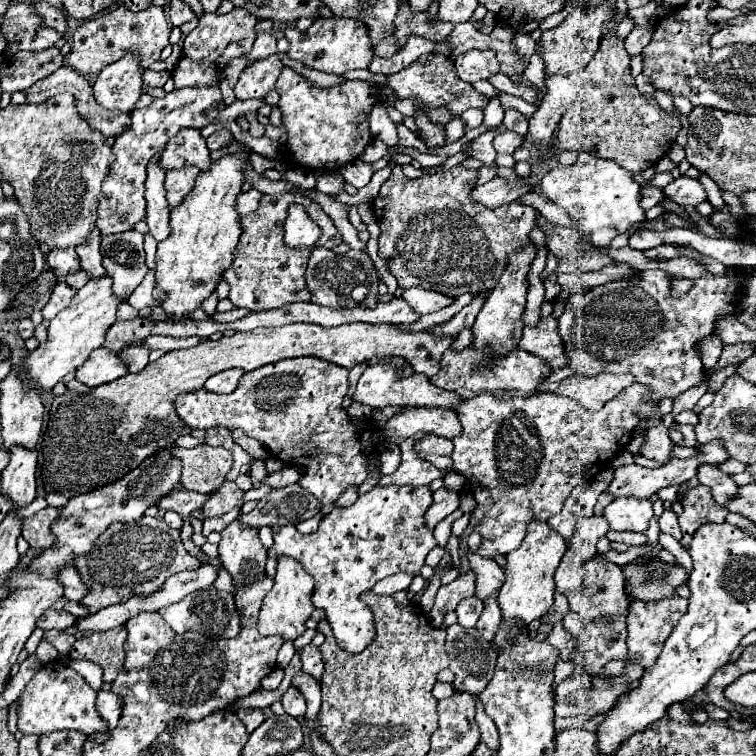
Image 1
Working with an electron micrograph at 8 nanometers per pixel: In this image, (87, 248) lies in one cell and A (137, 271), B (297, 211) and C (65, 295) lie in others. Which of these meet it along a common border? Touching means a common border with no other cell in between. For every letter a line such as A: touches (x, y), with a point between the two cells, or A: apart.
A: touches (101, 255)
B: apart
C: apart

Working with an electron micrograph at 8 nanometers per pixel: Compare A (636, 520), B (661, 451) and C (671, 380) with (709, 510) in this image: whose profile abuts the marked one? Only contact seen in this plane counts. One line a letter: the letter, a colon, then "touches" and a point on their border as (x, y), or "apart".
A: apart
B: apart
C: apart

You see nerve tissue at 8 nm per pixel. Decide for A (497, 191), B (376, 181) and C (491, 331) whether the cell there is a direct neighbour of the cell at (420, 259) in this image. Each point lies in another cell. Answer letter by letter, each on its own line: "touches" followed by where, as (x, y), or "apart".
A: touches (487, 206)
B: touches (382, 182)
C: touches (506, 265)

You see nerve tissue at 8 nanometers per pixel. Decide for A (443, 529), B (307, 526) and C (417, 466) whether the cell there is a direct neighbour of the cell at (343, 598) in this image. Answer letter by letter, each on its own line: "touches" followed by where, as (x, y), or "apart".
A: touches (434, 536)
B: touches (311, 532)
C: touches (403, 484)

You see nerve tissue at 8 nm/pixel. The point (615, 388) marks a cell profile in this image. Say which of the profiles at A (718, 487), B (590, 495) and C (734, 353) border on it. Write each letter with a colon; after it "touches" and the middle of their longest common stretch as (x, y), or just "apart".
A: apart
B: apart
C: apart

